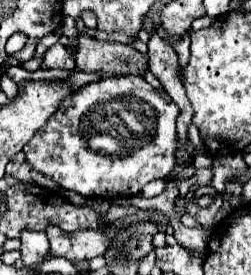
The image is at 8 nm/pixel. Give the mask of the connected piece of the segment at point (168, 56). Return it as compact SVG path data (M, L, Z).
M151 34L149 40L149 70L157 76L157 80L163 84L167 94L173 98L173 102L179 106L179 118L177 118L177 136L179 136L179 148L177 148L177 166L171 172L171 178L181 172L183 164L191 162L189 154L183 152L183 140L187 138L187 126L191 124L193 108L189 106L189 100L185 96L185 88L177 76L177 52L175 48L163 40L159 34Z

